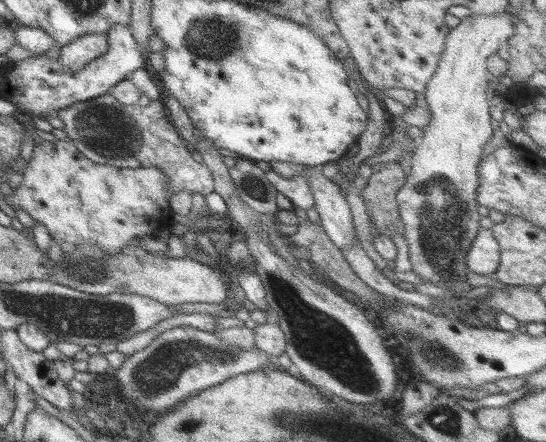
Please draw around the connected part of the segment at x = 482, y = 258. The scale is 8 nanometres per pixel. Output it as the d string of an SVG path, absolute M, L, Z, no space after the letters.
M480 228L465 255L465 267L476 276L493 276L498 265L498 244L489 229Z

